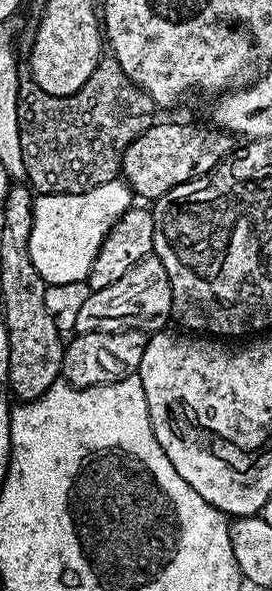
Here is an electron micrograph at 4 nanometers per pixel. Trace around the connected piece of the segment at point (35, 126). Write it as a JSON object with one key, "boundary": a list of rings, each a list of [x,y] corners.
{"boundary":[[[110,54],[101,56],[99,65],[93,71],[92,77],[85,82],[85,86],[82,86],[81,90],[77,90],[69,97],[54,97],[53,94],[47,94],[34,81],[30,69],[27,66],[20,67],[19,89],[17,90],[17,122],[19,123],[19,137],[21,138],[21,158],[25,158],[25,170],[27,171],[26,183],[36,193],[52,196],[53,194],[81,194],[85,190],[93,190],[93,186],[101,186],[101,182],[116,179],[121,172],[125,150],[142,132],[149,130],[151,125],[156,123],[157,116],[155,116],[155,112],[157,113],[157,106],[153,102],[153,98],[149,98],[149,94],[145,94],[145,90],[141,90],[127,77],[125,70],[121,70],[117,58]]]}

